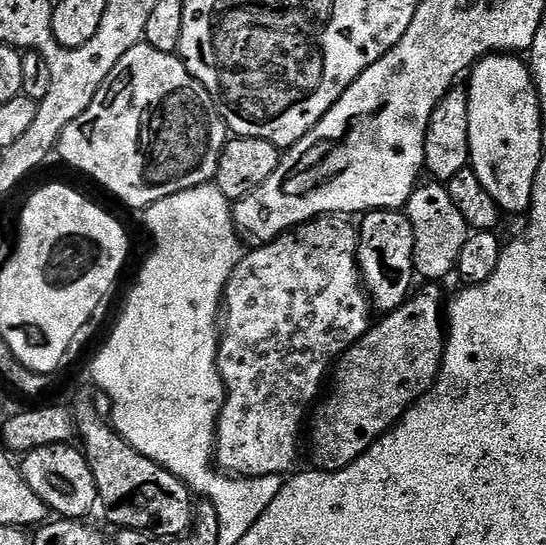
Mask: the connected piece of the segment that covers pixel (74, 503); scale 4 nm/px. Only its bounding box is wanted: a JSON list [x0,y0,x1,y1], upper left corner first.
[22,444,99,520]

